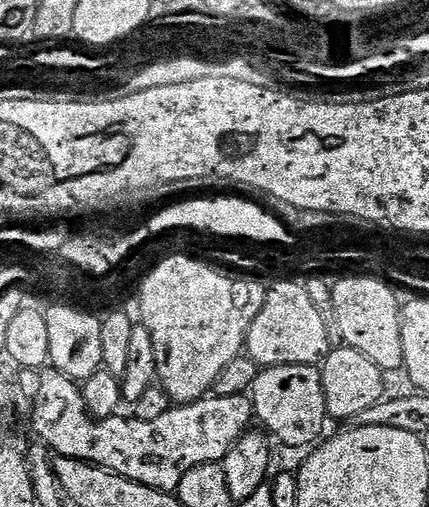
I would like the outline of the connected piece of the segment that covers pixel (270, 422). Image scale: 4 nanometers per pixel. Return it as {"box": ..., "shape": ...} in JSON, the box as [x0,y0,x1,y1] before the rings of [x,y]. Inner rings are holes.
{"box":[250,364,330,450],"shape":[[[287,364],[260,369],[252,383],[250,399],[255,419],[264,423],[263,431],[273,441],[281,440],[288,448],[308,450],[325,435],[324,423],[329,423],[330,417],[320,373],[321,369],[314,364]]]}

